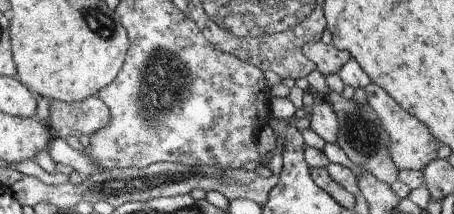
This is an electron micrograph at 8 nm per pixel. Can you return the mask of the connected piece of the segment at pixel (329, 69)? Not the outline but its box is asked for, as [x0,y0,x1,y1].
[303,40,351,75]

